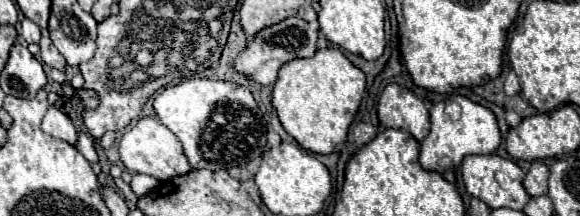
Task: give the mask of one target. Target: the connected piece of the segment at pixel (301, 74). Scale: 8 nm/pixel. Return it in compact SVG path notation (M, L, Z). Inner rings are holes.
M326 48L326 50L318 50L312 58L296 58L296 60L286 62L280 68L278 80L272 90L272 106L276 108L284 130L302 148L306 148L308 152L316 152L316 154L330 154L334 152L338 144L346 142L350 122L354 114L358 112L364 90L366 90L366 74L358 66L354 66L342 50Z

